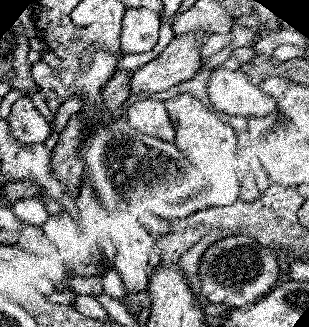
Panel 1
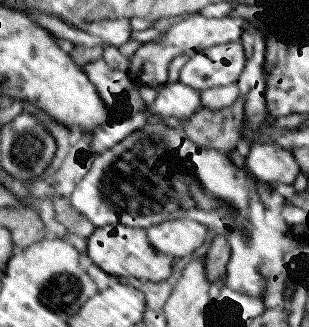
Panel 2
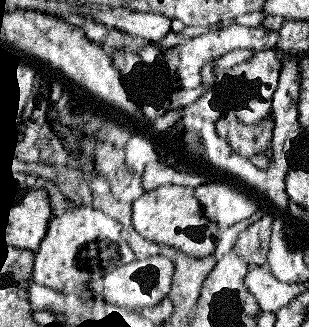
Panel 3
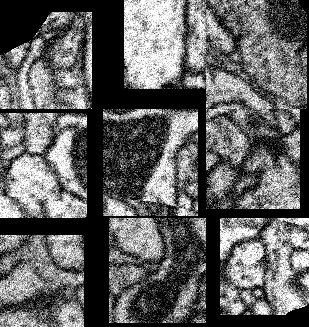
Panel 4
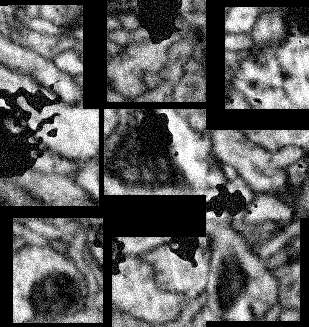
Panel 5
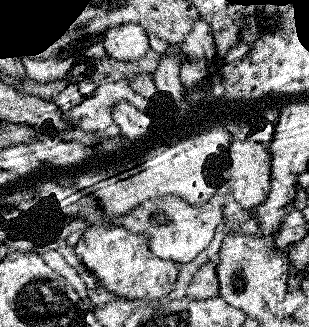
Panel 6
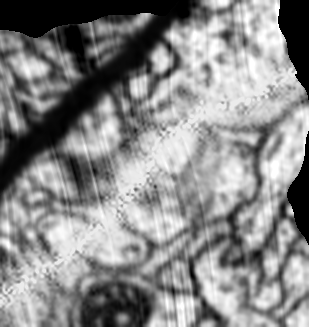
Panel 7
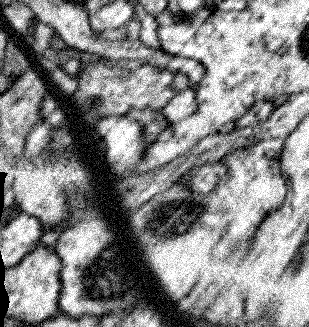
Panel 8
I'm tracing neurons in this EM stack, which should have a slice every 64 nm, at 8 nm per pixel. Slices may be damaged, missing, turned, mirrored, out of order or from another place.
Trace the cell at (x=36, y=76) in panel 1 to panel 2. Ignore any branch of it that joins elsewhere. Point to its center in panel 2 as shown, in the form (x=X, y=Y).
(x=294, y=215)

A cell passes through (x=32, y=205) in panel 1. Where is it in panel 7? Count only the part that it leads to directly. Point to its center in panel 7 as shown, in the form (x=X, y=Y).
(x=139, y=89)

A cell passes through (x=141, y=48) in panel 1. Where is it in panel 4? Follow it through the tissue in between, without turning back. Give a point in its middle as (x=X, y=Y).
(x=72, y=323)

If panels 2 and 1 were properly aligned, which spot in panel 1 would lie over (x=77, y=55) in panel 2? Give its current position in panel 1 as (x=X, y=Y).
(x=142, y=315)

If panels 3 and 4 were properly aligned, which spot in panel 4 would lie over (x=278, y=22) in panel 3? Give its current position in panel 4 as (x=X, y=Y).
(x=295, y=127)

